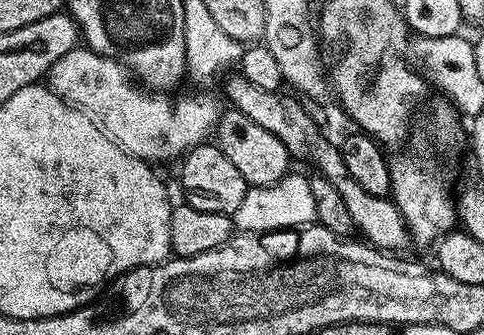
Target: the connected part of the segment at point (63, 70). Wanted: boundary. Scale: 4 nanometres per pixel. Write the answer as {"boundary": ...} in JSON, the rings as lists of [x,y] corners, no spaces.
{"boundary":[[[85,46],[72,48],[56,60],[47,73],[47,84],[59,99],[85,113],[128,156],[149,166],[184,157],[197,145],[206,143],[223,116],[215,97],[185,96],[172,104],[165,97],[168,95],[138,83],[124,64]]]}

